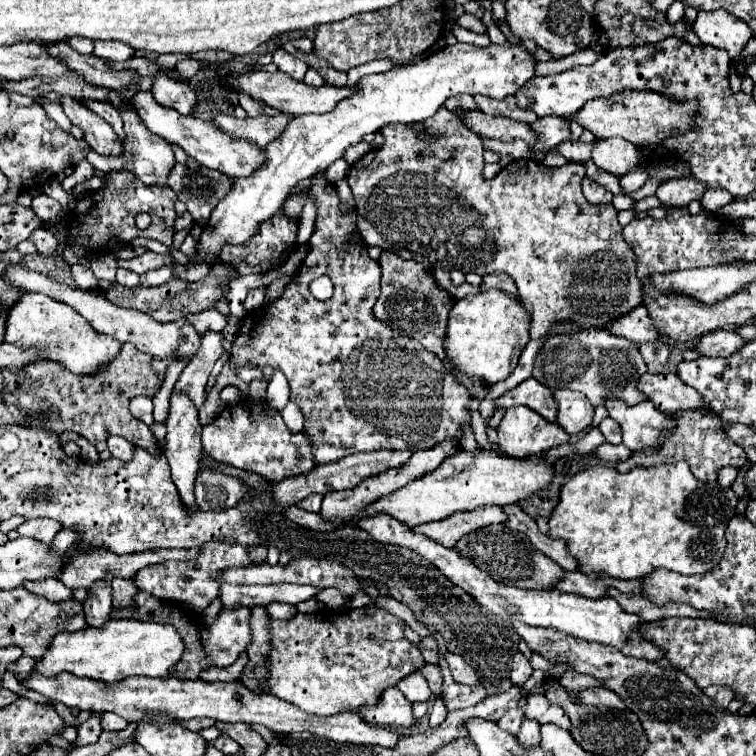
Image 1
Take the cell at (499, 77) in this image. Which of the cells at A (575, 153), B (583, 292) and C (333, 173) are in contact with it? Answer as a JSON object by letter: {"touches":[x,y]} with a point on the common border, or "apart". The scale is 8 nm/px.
{"A":"apart","B":{"touches":[414,123]},"C":{"touches":[331,163]}}

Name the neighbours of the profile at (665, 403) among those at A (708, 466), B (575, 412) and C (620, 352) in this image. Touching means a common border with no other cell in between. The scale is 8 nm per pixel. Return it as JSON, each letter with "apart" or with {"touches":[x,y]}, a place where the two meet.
{"A":{"touches":[691,410]},"B":"apart","C":{"touches":[641,390]}}

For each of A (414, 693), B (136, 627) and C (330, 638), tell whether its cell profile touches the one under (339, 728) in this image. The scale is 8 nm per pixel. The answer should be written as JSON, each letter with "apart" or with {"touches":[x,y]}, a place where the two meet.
{"A":"apart","B":{"touches":[99,680]},"C":{"touches":[306,711]}}

